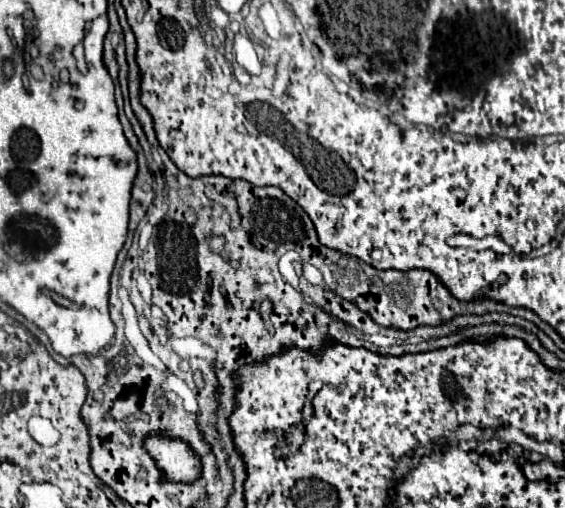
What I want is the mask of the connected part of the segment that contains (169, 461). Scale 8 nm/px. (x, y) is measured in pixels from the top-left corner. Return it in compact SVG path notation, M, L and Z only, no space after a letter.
M149 436L145 446L147 452L155 458L157 466L165 470L167 480L191 482L199 476L199 460L189 452L185 442L163 436Z

